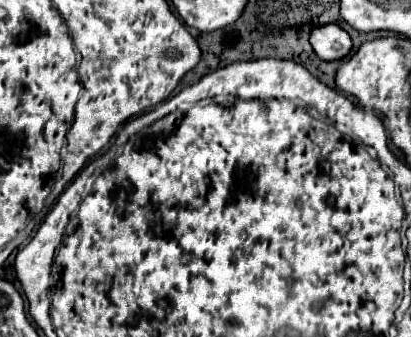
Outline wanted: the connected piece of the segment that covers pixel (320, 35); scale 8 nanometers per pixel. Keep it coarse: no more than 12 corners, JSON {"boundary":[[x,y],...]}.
{"boundary":[[337,23],[315,27],[313,51],[325,61],[345,57],[353,45]]}

